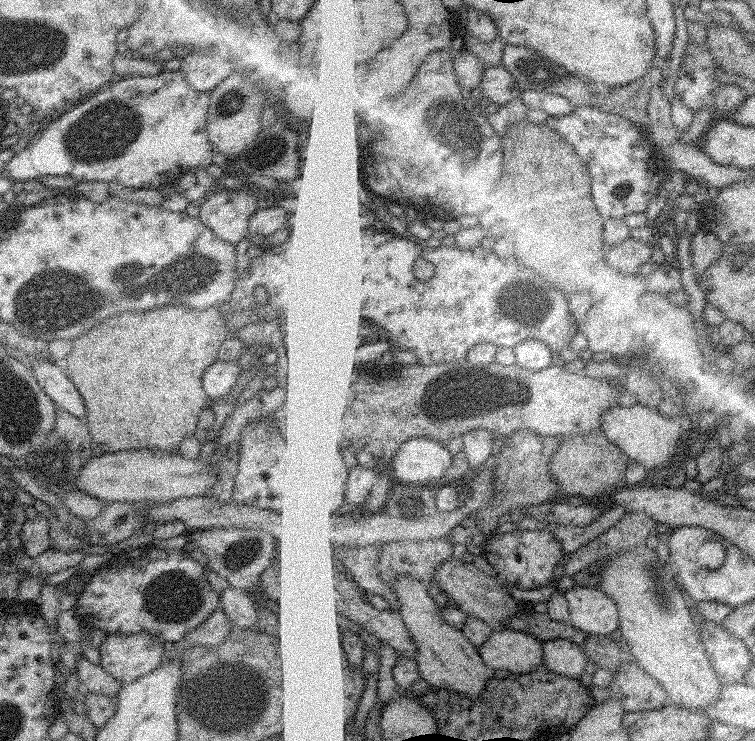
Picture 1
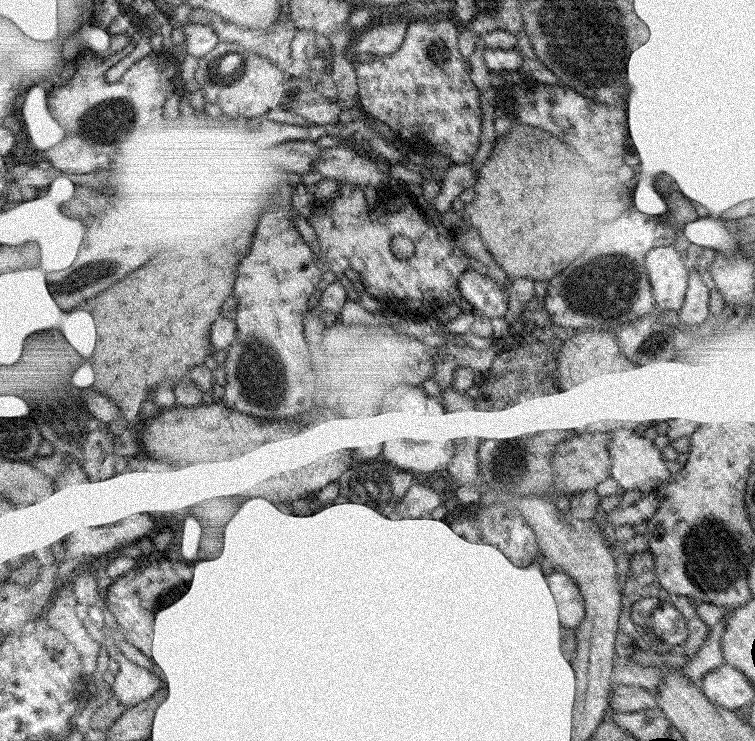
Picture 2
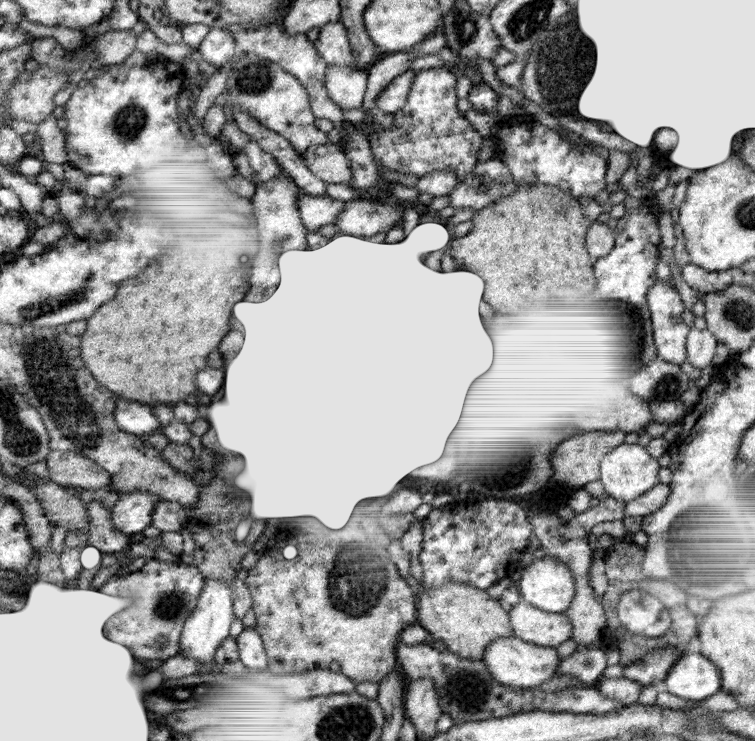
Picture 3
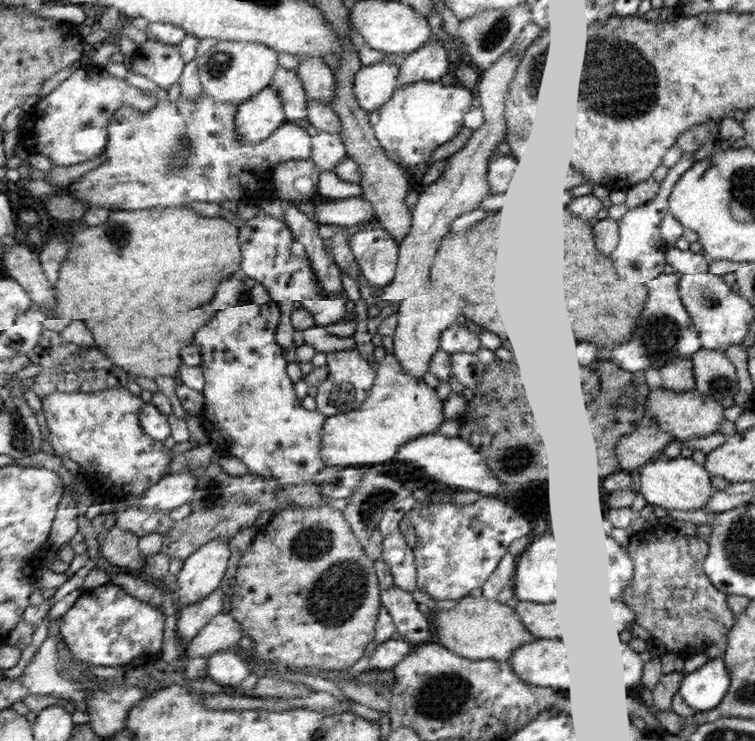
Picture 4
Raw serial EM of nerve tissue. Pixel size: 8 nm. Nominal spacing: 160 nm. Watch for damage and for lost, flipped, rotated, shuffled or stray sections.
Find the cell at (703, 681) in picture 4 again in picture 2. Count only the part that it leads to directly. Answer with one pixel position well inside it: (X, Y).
(726, 686)

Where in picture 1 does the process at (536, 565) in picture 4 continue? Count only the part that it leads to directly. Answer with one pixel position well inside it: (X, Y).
(591, 609)

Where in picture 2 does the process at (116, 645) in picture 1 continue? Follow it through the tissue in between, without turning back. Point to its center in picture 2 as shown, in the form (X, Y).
(133, 684)

